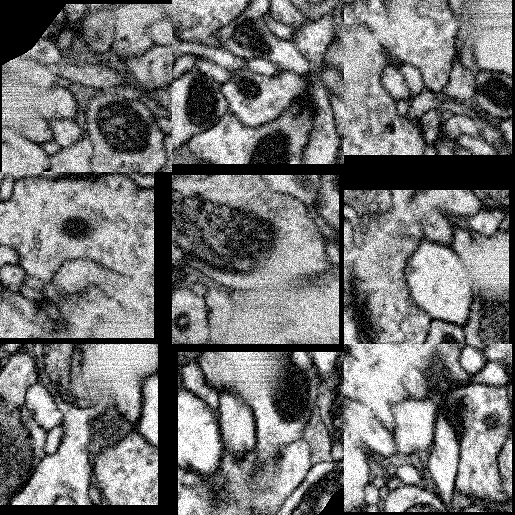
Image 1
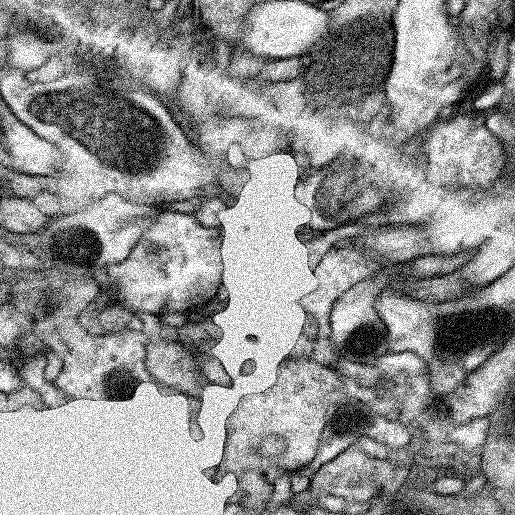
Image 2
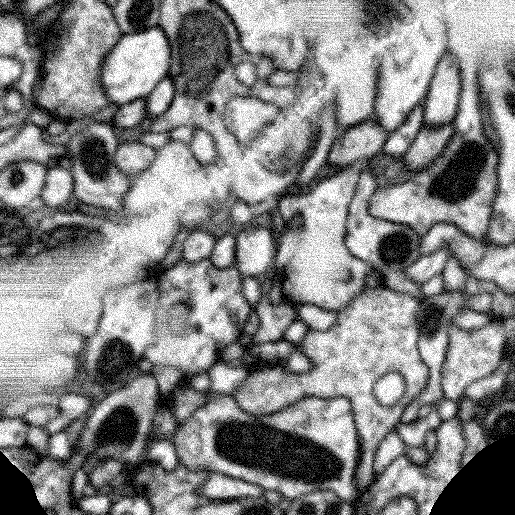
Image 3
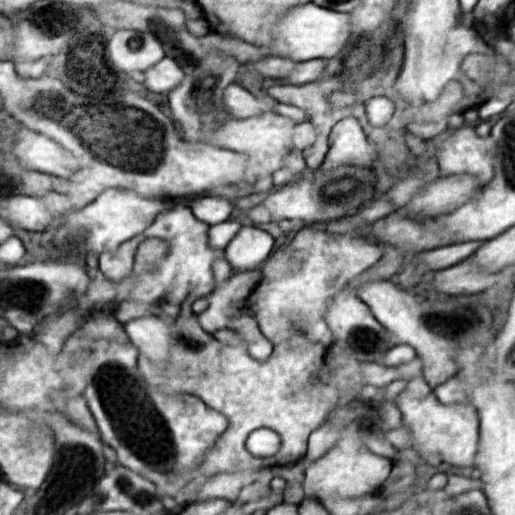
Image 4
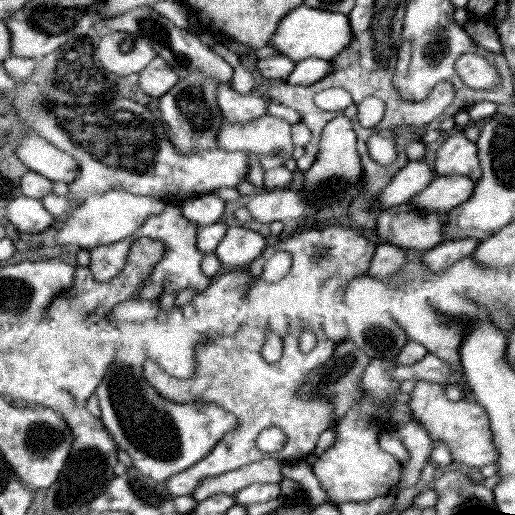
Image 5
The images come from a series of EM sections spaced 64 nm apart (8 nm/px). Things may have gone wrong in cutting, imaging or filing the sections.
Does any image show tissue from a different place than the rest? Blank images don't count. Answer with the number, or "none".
none

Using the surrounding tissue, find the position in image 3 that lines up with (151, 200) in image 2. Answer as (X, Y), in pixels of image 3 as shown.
(138, 277)

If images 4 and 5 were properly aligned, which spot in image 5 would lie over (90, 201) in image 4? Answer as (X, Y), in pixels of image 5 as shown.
(80, 202)

